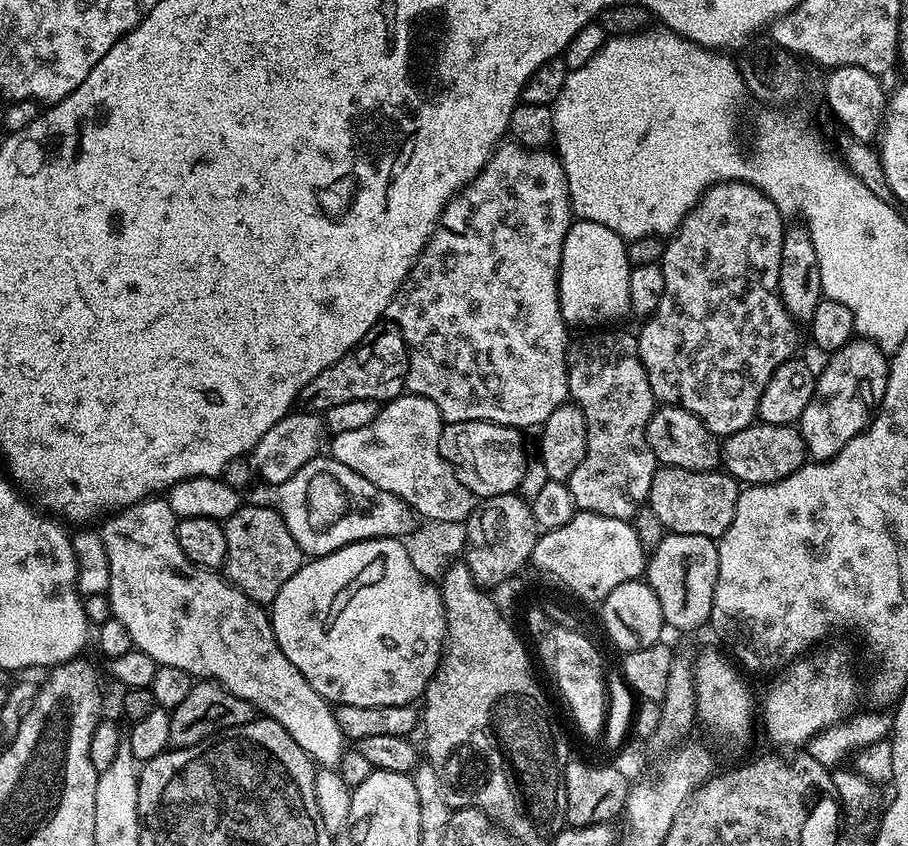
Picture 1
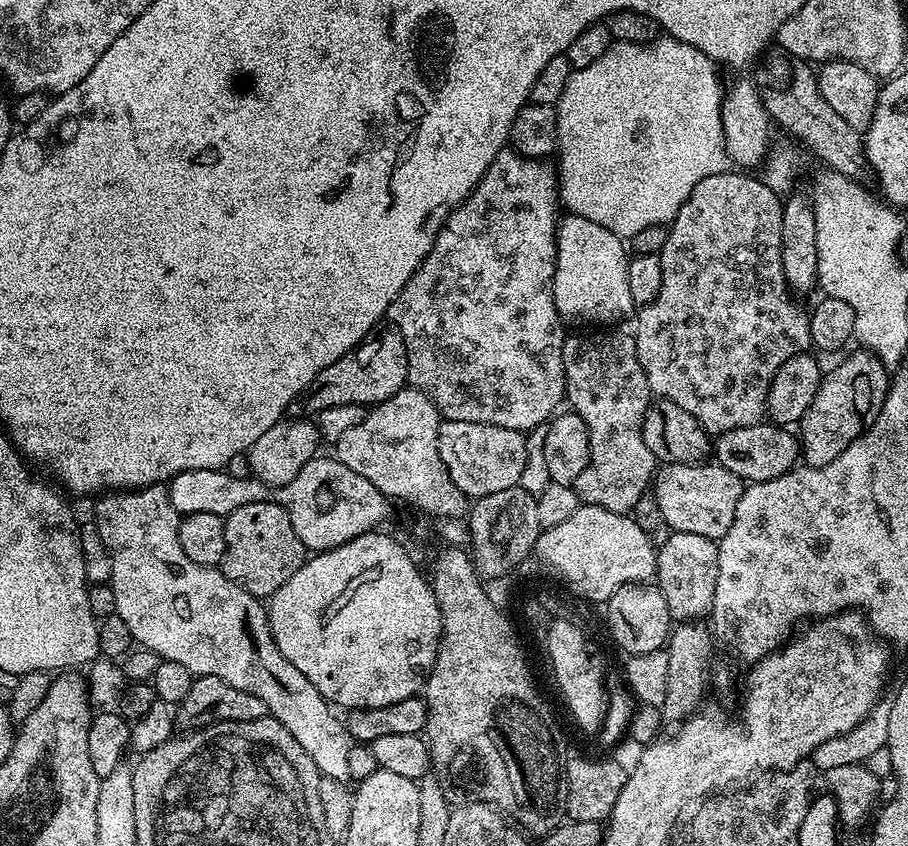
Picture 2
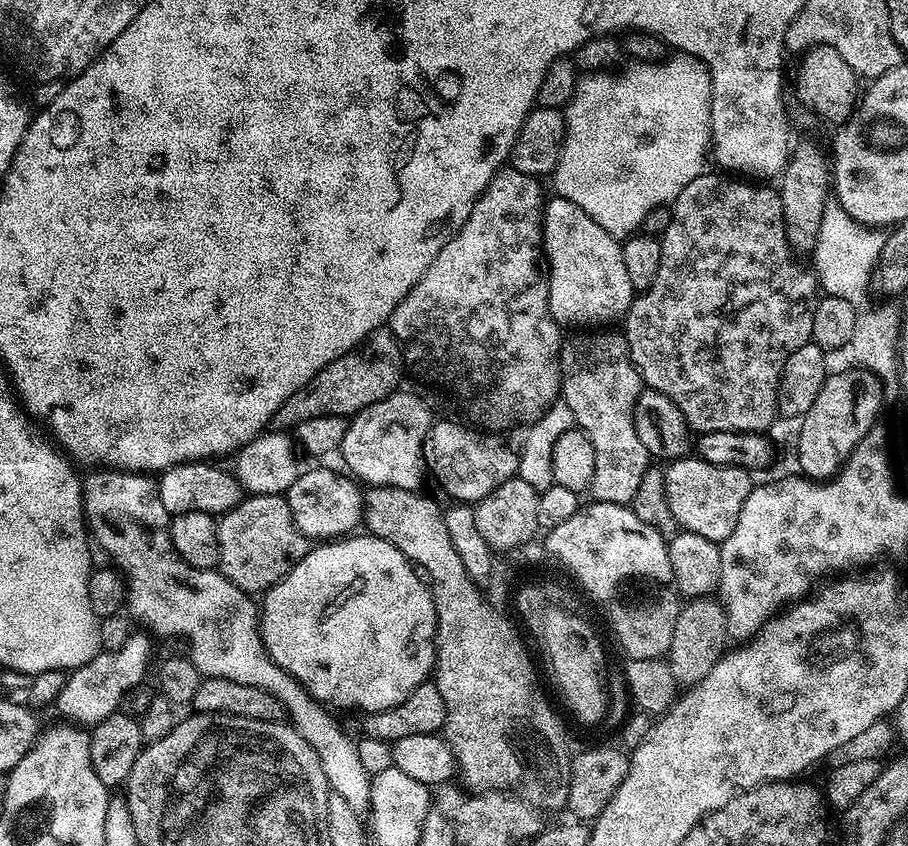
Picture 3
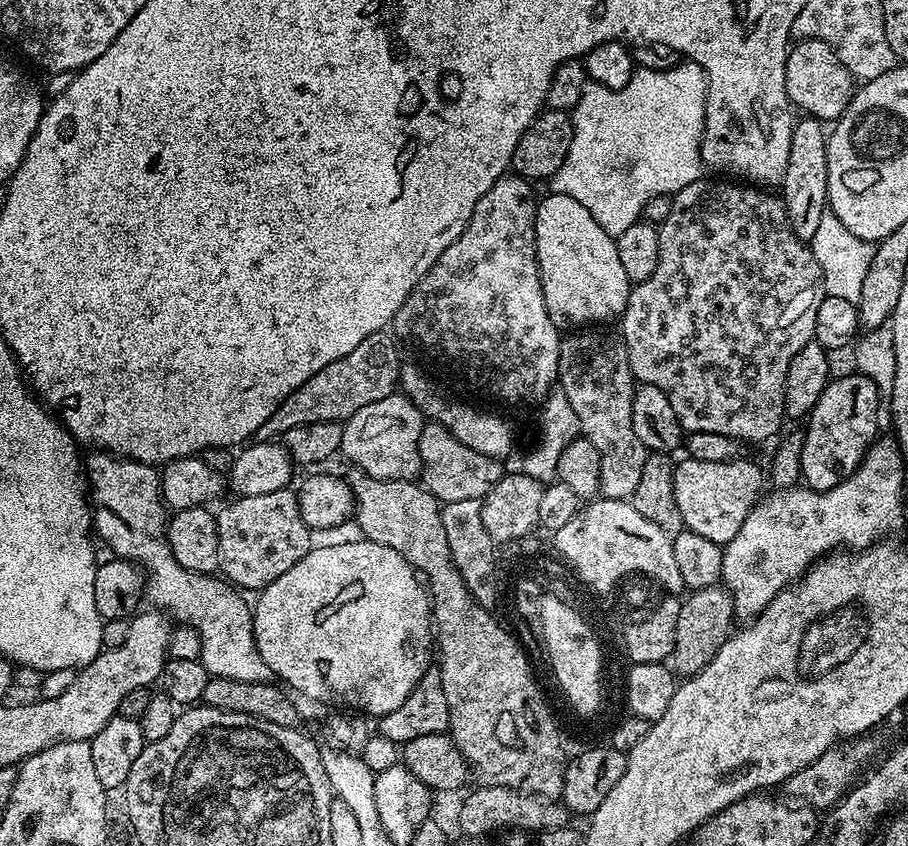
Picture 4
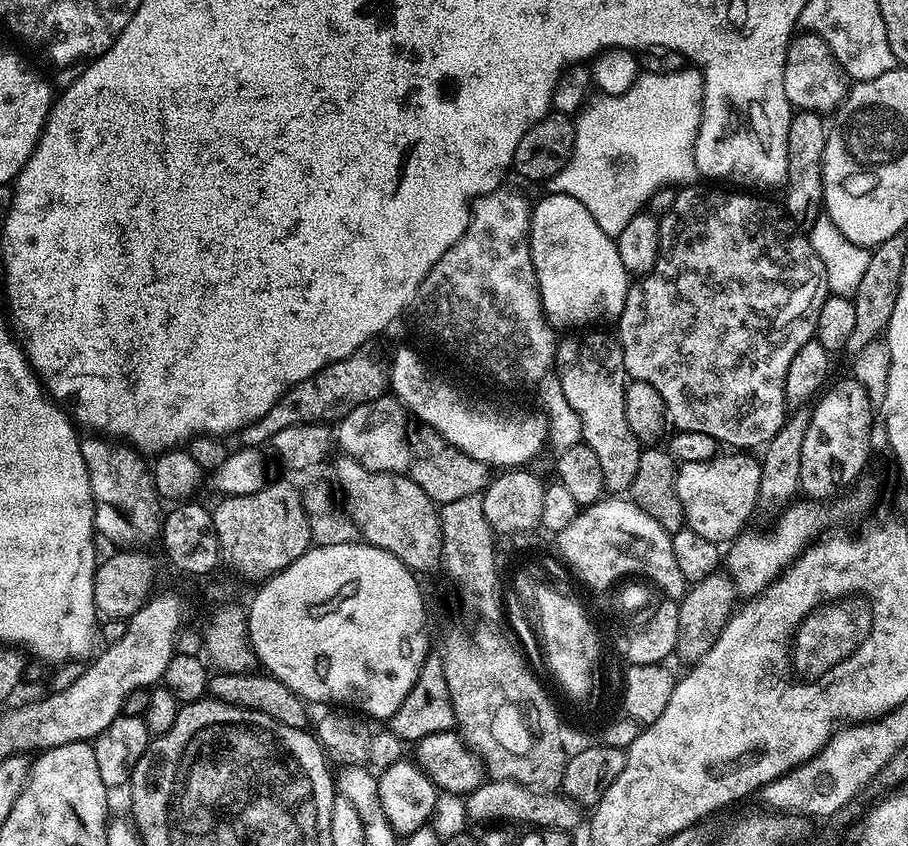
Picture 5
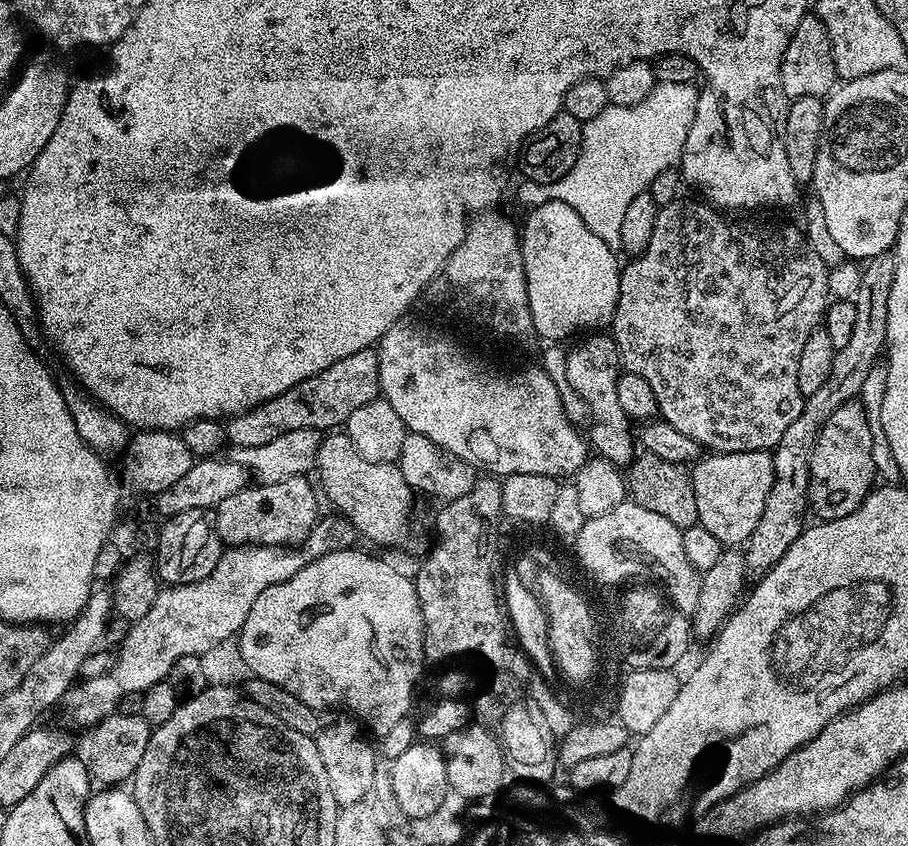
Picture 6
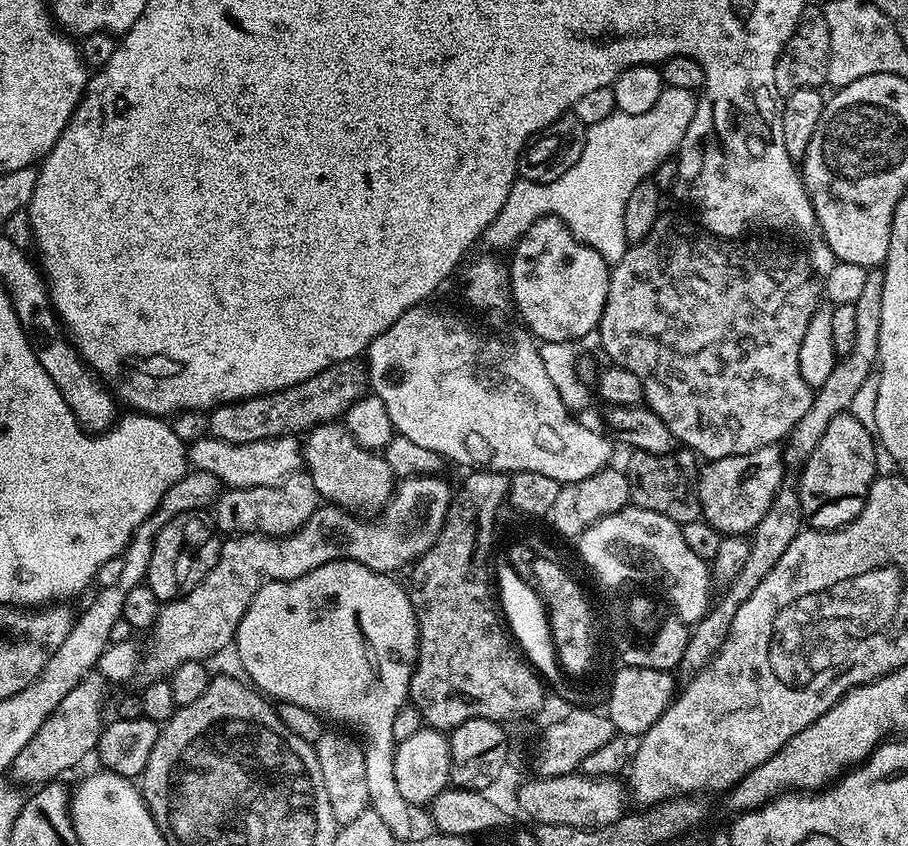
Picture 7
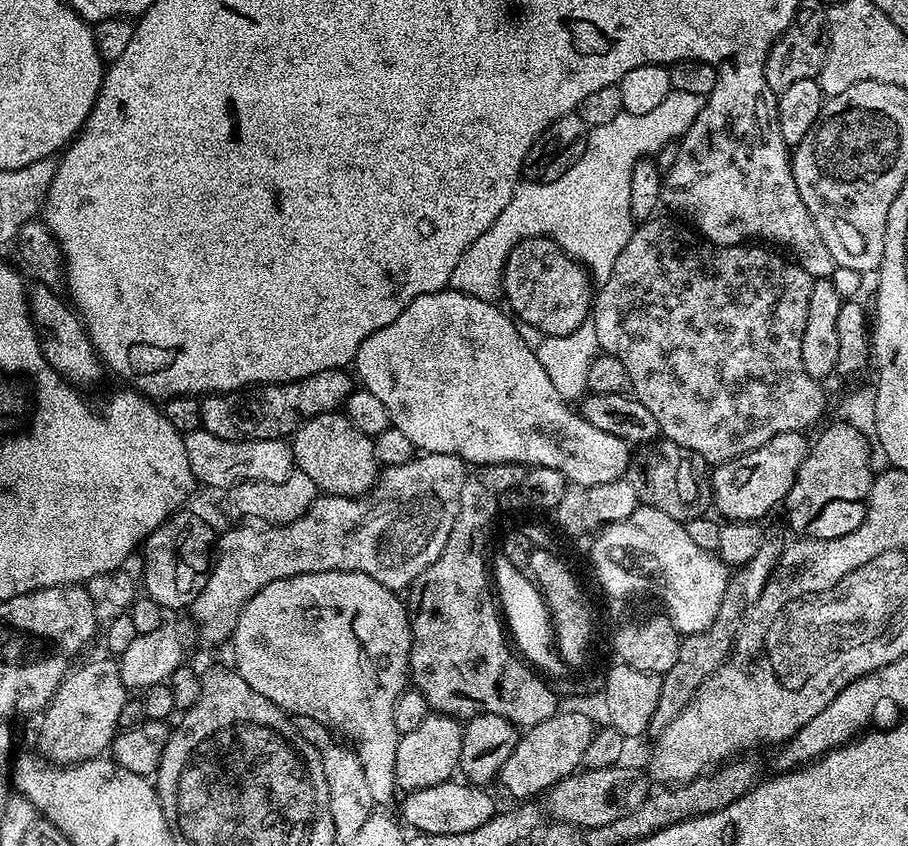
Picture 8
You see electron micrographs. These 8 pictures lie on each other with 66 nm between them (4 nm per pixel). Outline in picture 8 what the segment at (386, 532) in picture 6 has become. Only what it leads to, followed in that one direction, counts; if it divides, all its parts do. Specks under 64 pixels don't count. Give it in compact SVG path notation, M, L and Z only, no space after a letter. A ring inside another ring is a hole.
M343 411L323 412L292 433L292 462L298 471L316 484L321 493L330 496L365 496L378 479L372 441L373 437L355 428Z

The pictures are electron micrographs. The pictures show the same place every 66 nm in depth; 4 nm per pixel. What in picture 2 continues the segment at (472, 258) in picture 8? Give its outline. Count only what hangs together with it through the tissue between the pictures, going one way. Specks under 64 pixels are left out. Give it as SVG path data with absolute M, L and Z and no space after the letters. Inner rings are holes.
M667 34L657 35L656 39L648 41L647 44L635 44L625 40L615 41L608 47L606 54L602 54L602 58L598 58L596 62L590 62L590 66L575 69L572 77L566 82L566 90L562 98L554 105L558 122L556 142L558 157L560 156L558 183L563 207L573 216L590 218L590 222L598 222L598 226L606 226L606 230L610 230L615 236L621 238L630 238L638 234L638 230L646 230L646 226L671 225L672 219L678 214L686 198L690 198L694 186L698 186L698 182L702 182L704 176L727 172L730 168L728 152L724 148L724 130L720 117L726 88L720 85L719 71L721 72L721 69L716 61L702 54L702 50Z

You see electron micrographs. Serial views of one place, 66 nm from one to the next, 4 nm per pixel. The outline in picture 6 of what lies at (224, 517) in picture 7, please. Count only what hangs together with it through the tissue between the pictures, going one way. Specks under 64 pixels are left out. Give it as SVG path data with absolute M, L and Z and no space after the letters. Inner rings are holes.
M295 476L286 478L286 482L253 483L238 490L215 507L216 533L228 546L261 544L267 548L287 550L303 544L322 512L316 501L317 489L314 484L312 489L310 481L308 476Z

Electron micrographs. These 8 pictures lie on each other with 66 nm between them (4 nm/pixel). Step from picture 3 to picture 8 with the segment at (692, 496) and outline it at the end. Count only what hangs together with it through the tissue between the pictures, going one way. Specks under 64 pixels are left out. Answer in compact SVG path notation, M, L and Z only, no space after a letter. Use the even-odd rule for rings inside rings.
M804 432L778 434L770 438L766 446L758 446L758 450L750 450L750 454L742 454L738 458L728 460L725 464L715 465L710 472L715 511L720 511L719 515L725 521L760 522L771 508L779 509L788 496L790 486L794 486L794 478L802 462L806 462L808 457L810 440L806 437Z

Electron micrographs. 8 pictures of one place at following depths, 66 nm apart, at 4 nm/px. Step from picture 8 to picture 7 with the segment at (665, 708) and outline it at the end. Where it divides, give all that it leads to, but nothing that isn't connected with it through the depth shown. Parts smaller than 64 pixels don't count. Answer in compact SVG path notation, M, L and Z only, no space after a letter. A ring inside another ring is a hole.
M785 484L780 488L779 494L775 496L774 502L771 503L770 510L766 512L765 517L762 518L751 535L749 541L751 550L749 557L746 558L745 566L742 566L742 570L738 570L734 582L723 589L724 597L721 600L719 597L709 607L708 613L697 624L691 625L686 642L686 654L679 666L681 673L695 674L701 672L714 659L716 653L722 650L722 646L730 634L730 626L734 622L734 616L738 612L738 608L761 585L762 578L765 578L766 574L773 570L776 562L786 552L786 547L790 546L790 542L802 530L803 524L800 493L795 487L791 488L791 486Z

